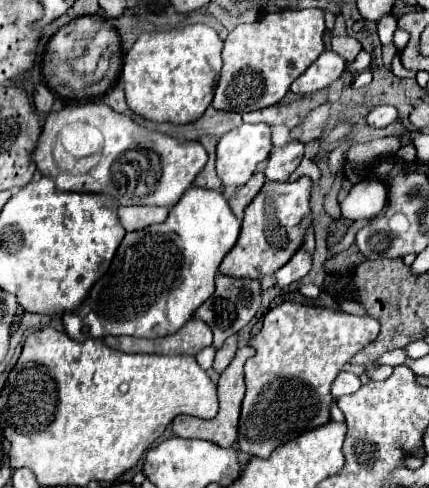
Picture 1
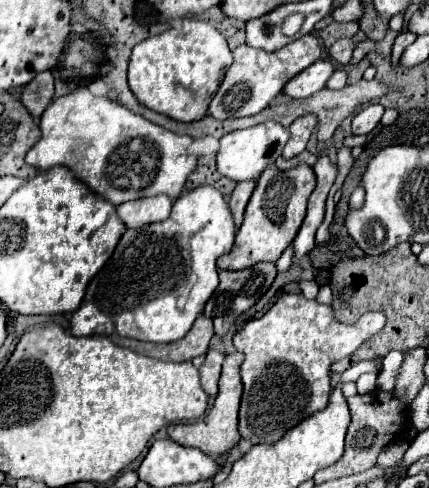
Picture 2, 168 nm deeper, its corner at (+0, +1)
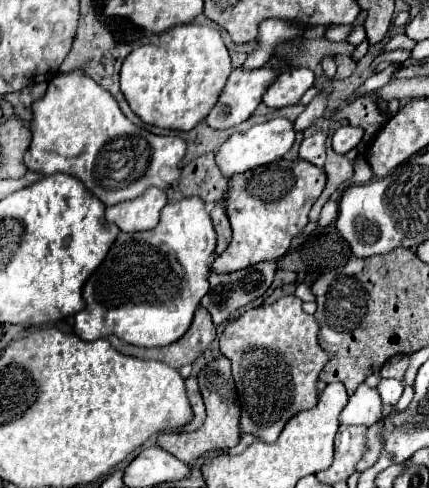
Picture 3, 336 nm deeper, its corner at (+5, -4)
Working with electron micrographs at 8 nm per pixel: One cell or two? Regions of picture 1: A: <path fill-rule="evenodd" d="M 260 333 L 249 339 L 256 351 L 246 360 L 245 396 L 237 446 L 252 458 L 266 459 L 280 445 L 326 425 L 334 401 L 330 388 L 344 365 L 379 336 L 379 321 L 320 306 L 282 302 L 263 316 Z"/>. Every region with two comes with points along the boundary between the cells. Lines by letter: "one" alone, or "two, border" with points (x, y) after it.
A: one

